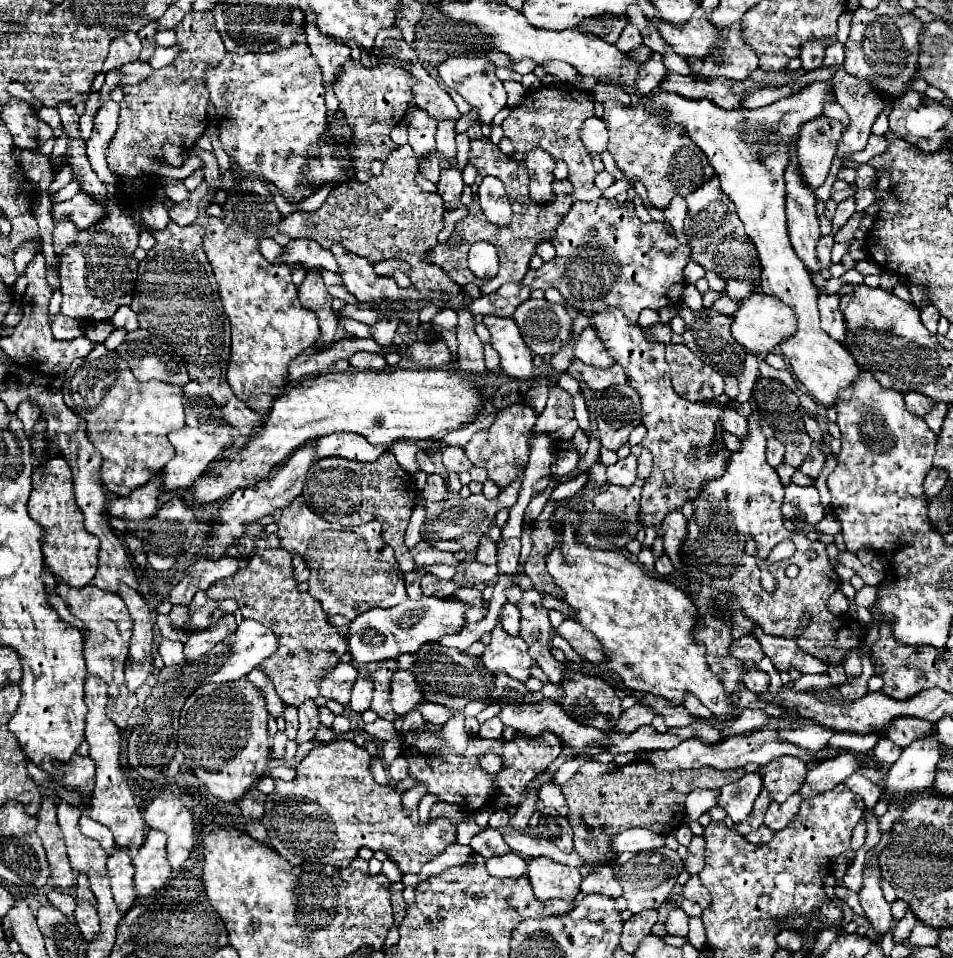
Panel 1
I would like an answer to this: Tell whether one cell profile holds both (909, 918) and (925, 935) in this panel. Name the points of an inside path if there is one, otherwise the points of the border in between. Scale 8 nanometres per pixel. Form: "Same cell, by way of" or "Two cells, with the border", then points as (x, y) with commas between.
Two cells, with the border (903, 943), (903, 941), (906, 938), (908, 938), (908, 936), (910, 936), (910, 934), (912, 933), (912, 930), (914, 929), (917, 920)

